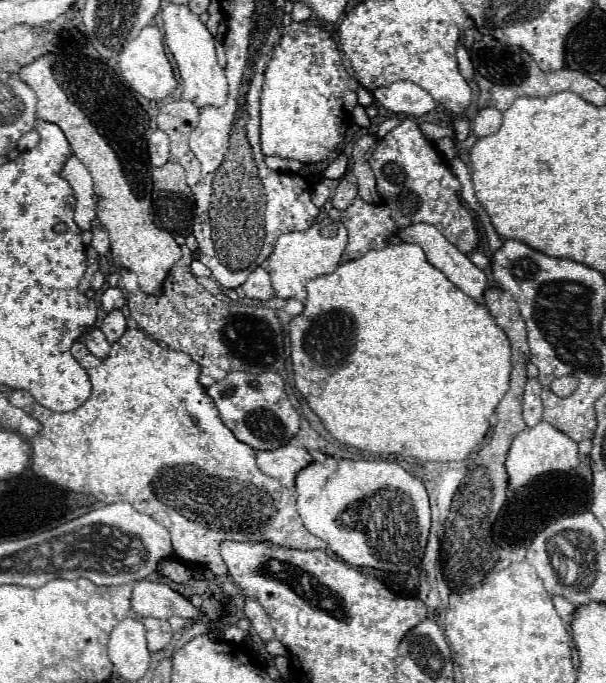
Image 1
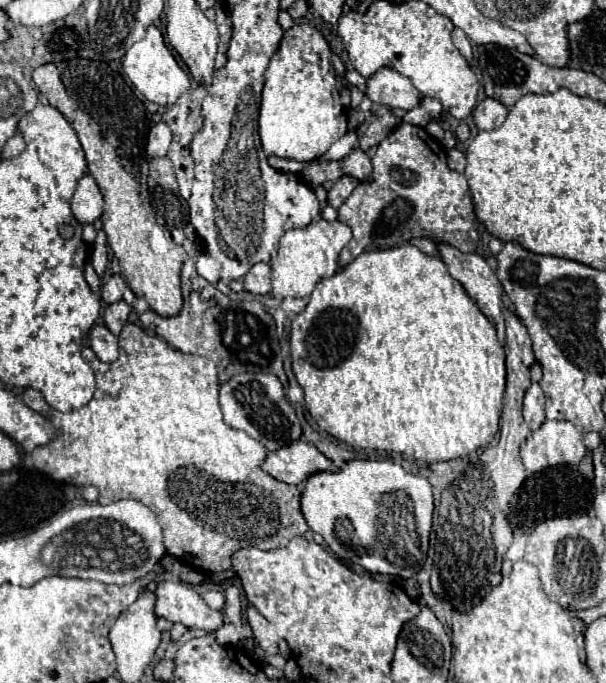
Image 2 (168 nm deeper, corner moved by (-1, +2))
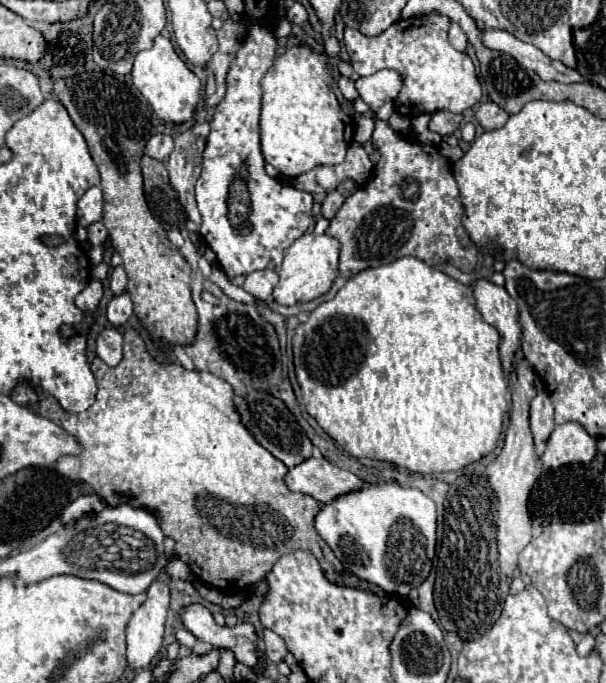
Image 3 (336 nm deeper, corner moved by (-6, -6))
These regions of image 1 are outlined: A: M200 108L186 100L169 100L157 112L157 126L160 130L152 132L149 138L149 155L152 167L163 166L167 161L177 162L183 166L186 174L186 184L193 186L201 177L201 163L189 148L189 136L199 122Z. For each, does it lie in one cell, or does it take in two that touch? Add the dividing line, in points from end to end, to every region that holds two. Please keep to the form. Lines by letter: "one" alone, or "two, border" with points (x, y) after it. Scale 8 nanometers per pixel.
A: two, border (160, 130), (168, 137), (170, 160)

